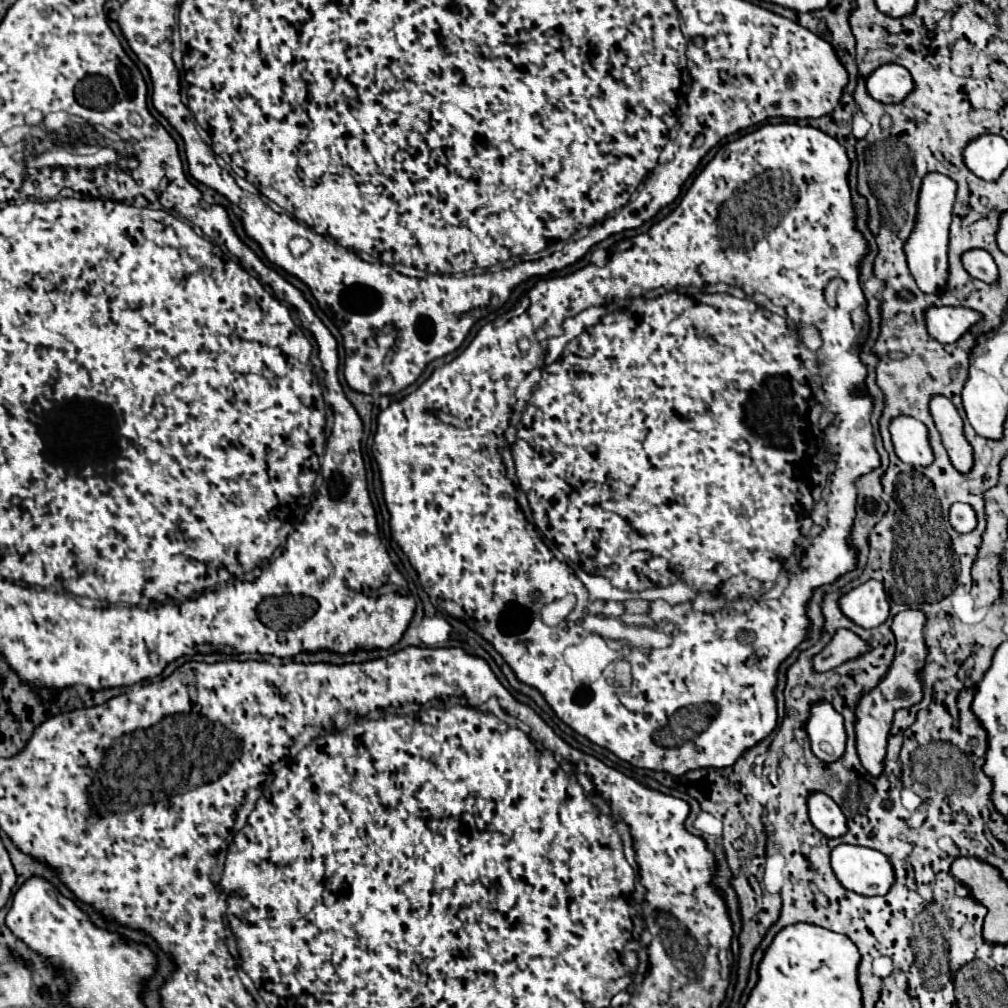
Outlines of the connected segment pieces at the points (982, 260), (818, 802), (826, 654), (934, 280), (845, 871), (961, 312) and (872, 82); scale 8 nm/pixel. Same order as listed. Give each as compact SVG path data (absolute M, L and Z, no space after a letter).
M983 249L965 251L961 263L963 263L963 269L973 279L979 279L985 283L997 283L997 265L987 251L983 251Z
M813 791L811 795L807 795L807 809L809 809L811 823L825 837L841 837L847 831L843 811L825 793Z
M839 629L833 639L825 645L821 653L813 657L813 669L815 671L829 671L861 653L869 651L869 645L863 643L853 631Z
M927 173L919 189L915 227L903 249L905 249L909 271L923 293L937 295L947 281L947 241L949 241L949 223L951 223L955 191L957 191L955 181L941 173Z
M837 845L831 851L831 867L845 889L865 897L885 895L895 881L887 857L869 847Z
M929 307L923 311L927 333L941 343L955 343L981 315L965 307Z
M885 63L867 77L867 93L881 103L899 103L911 89L909 71L897 63Z

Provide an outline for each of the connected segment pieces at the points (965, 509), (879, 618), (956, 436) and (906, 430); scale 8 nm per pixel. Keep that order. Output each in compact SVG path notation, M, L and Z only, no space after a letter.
M953 503L949 507L949 523L955 531L959 533L969 533L975 529L977 519L975 519L975 511L971 505L967 503Z
M865 581L839 597L841 613L863 629L879 627L889 615L889 601L879 581Z
M931 395L929 411L935 421L935 427L941 435L941 443L949 453L951 463L957 471L967 473L973 463L973 449L963 437L963 421L955 409L955 405L943 395Z
M899 415L891 419L889 433L895 447L895 455L903 463L921 465L921 467L933 463L933 453L927 439L927 427L921 421L911 419L907 415Z

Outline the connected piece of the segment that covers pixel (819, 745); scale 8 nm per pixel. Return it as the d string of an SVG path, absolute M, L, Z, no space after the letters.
M825 699L811 703L807 719L807 735L813 753L825 763L837 761L845 751L847 735L843 727L843 717Z

